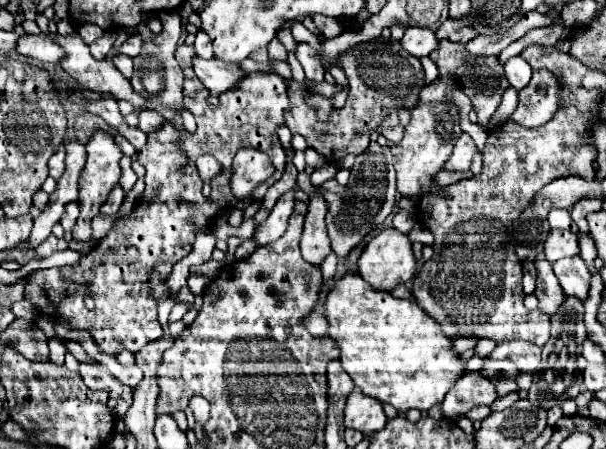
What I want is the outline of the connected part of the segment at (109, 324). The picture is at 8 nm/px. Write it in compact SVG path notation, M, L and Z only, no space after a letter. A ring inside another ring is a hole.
M180 43L176 49L176 61L184 69L184 107L194 115L198 127L194 133L176 131L176 127L166 121L158 131L148 135L148 143L138 157L138 161L146 167L146 189L134 211L114 223L110 231L110 235L116 237L116 247L112 245L114 251L88 253L74 267L40 269L26 279L24 299L30 301L42 315L52 319L64 319L66 279L66 287L72 291L68 293L70 325L74 329L88 331L90 339L106 355L118 355L120 351L136 353L146 343L162 337L156 305L160 299L170 297L170 289L166 279L160 275L154 277L154 273L158 273L162 265L172 267L190 253L194 245L192 227L208 229L214 225L212 221L222 211L222 205L238 201L248 203L260 193L254 191L248 199L236 199L236 195L232 195L232 189L226 183L226 171L230 171L234 155L244 147L256 147L258 151L264 151L274 165L274 175L266 181L266 187L270 181L278 181L286 167L286 157L276 135L276 129L284 123L284 113L290 107L284 79L272 73L250 73L246 79L236 83L236 87L214 97L206 87L200 85L196 73L192 71L192 51L192 47ZM204 153L214 155L224 165L224 173L210 181L210 195L202 193L204 183L194 167L194 161ZM82 287L94 297L94 311L84 307L84 299L76 299Z

